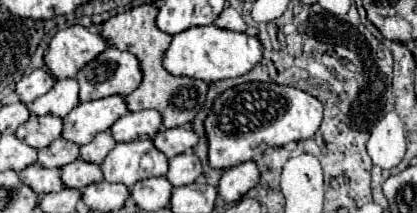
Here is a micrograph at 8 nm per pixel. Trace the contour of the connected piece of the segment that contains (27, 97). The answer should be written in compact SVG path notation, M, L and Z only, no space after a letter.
M44 68L34 70L32 74L24 76L18 84L16 84L16 94L20 98L20 102L30 104L36 98L40 98L42 94L46 94L54 84L54 78L50 76L50 72L46 72Z

